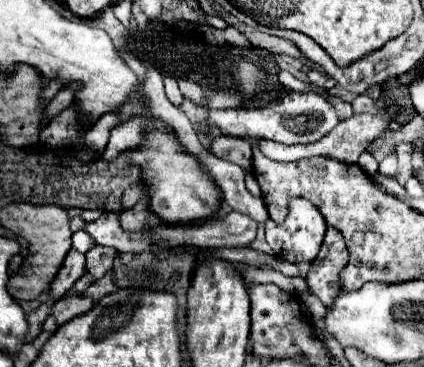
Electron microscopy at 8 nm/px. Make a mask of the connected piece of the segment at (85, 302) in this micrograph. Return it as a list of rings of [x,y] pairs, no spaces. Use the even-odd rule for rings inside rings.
[[[70,294],[64,296],[60,300],[56,300],[50,308],[50,316],[56,320],[58,326],[62,326],[64,322],[72,320],[74,316],[80,316],[84,312],[88,312],[92,308],[92,300],[88,296],[80,296],[80,294]]]

